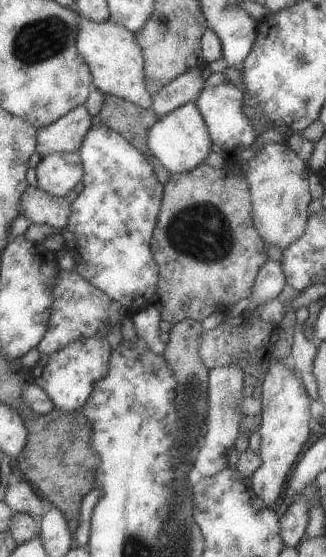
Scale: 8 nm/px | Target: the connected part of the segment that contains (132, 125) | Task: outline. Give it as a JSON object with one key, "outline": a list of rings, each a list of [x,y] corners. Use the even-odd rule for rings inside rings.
{"outline":[[[114,96],[104,97],[102,108],[95,117],[98,123],[118,132],[144,154],[153,167],[156,179],[163,184],[170,179],[171,173],[160,165],[147,147],[147,131],[158,118],[160,116],[152,110],[138,107],[128,100]]]}

